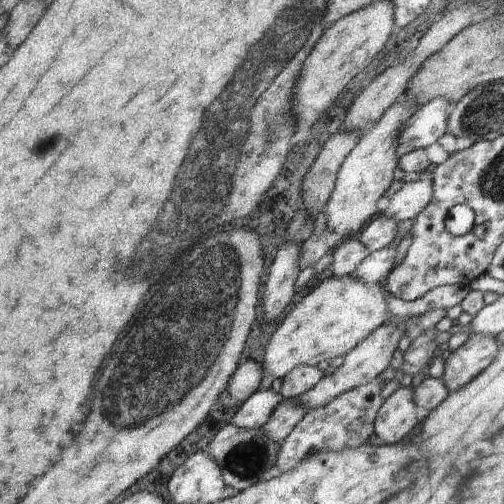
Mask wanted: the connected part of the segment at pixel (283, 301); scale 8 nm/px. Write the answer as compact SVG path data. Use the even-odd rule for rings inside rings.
M289 241L279 251L268 272L264 286L264 304L261 311L267 312L269 320L285 316L288 306L297 296L297 280L301 274L303 241L300 244Z

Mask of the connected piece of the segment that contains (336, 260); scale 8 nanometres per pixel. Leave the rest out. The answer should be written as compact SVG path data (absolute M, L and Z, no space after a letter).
M357 236L337 241L332 251L333 264L330 269L334 277L353 275L353 272L356 272L371 254L371 251L357 239Z

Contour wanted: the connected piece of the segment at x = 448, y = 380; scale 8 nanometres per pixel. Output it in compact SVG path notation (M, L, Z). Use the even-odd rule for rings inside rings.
M470 334L469 340L445 361L442 382L450 391L461 390L491 366L501 347L493 336Z

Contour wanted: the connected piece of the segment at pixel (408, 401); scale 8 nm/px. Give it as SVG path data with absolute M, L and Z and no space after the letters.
M400 386L379 410L375 434L385 445L401 443L420 424L421 418L422 412L414 402L414 390L411 386Z

